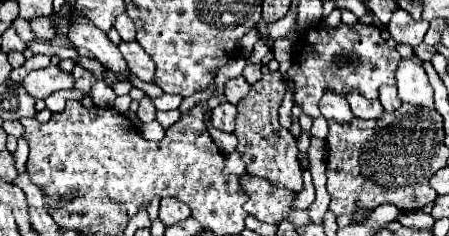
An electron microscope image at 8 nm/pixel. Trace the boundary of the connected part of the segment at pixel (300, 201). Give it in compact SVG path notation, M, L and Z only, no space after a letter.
M304 167L304 189L296 195L296 205L312 205L314 201L314 185L312 185L312 177L310 171Z

